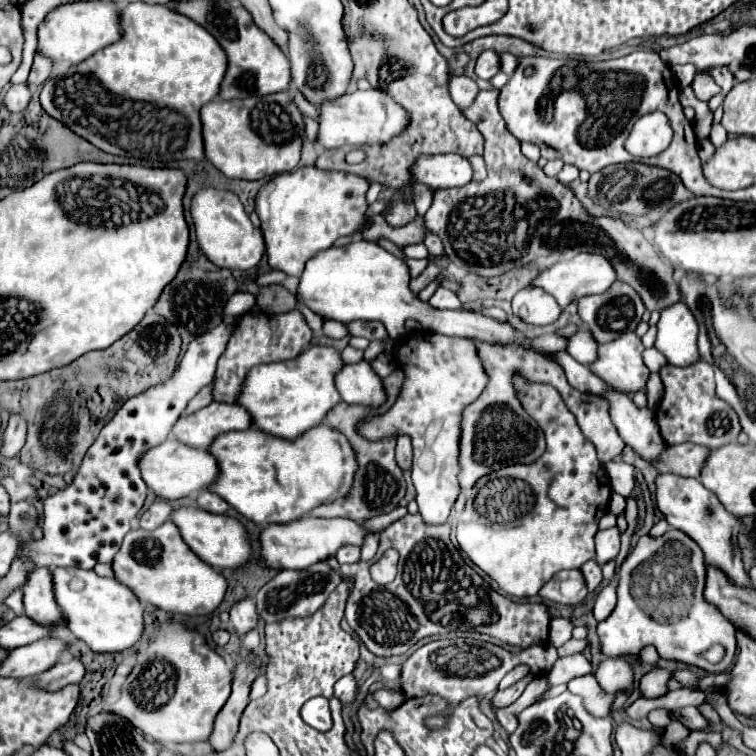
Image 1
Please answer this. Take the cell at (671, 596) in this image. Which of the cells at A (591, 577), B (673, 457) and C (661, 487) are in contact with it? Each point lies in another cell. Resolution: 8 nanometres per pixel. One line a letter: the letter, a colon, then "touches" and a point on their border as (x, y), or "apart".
A: apart
B: apart
C: touches (692, 539)

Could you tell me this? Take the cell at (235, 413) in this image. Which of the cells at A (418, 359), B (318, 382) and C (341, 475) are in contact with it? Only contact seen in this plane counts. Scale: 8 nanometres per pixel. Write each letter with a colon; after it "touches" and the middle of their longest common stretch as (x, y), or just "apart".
A: apart
B: touches (247, 410)
C: touches (227, 431)

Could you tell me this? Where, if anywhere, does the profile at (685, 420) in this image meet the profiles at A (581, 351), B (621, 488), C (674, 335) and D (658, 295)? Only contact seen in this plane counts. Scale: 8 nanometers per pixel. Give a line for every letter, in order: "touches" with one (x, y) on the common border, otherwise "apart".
A: apart
B: apart
C: touches (682, 366)
D: apart

